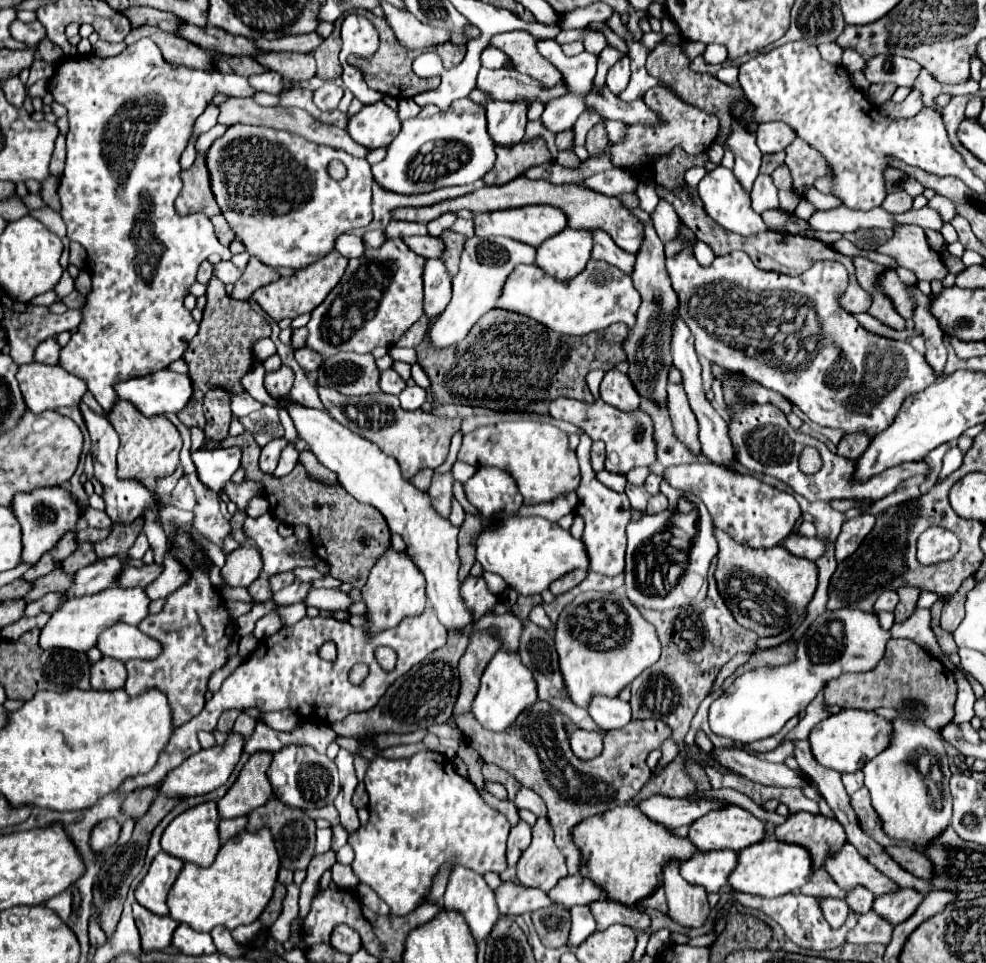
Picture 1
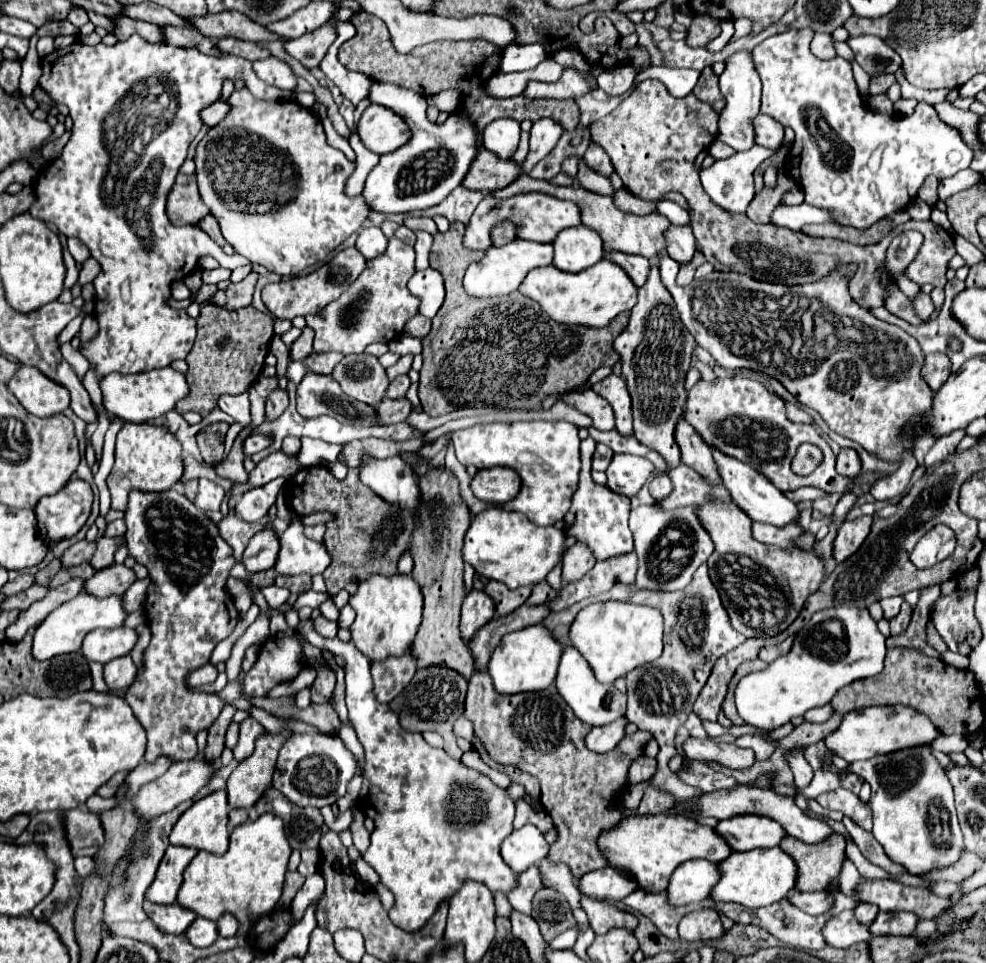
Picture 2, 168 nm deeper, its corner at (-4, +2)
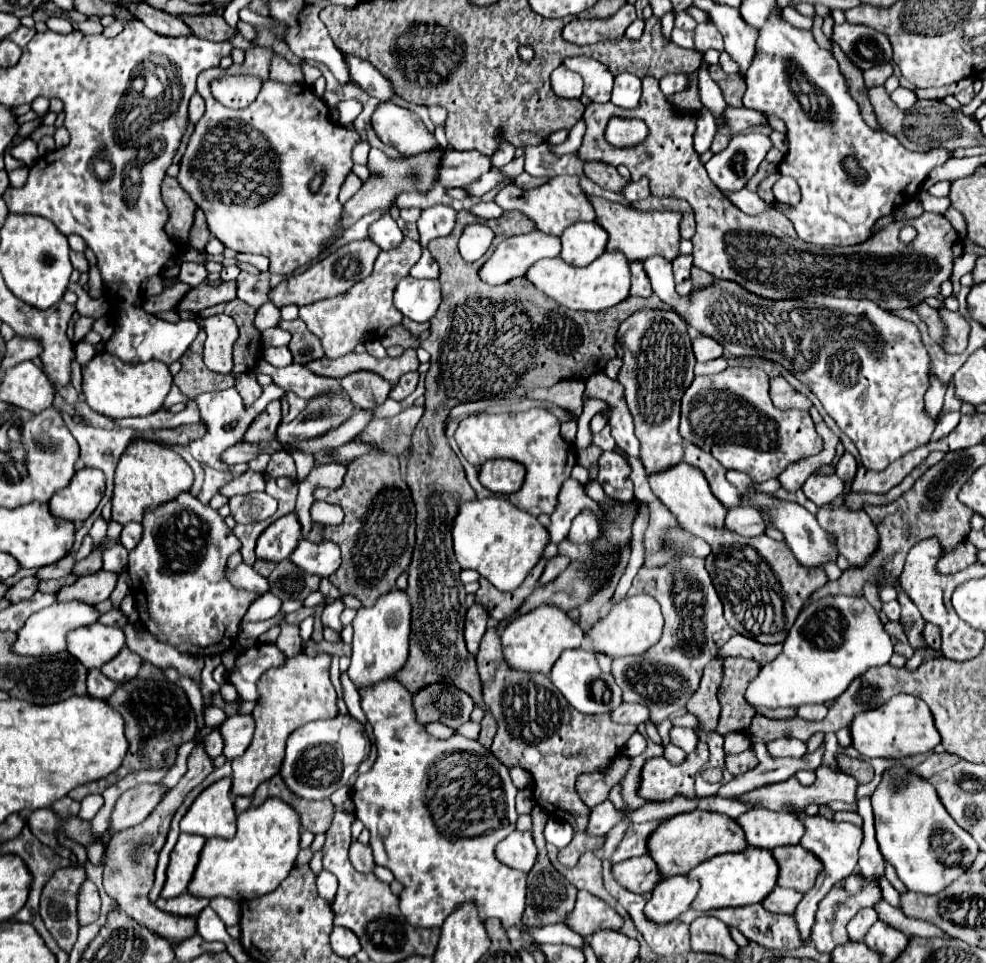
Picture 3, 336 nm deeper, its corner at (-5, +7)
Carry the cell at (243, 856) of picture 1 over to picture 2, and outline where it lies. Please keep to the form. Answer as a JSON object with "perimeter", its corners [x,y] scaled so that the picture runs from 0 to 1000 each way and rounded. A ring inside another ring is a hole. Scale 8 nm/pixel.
{"perimeter":[[[266,845],[260,854],[237,860],[233,881],[227,889],[215,889],[211,885],[201,885],[197,889],[181,924],[181,939],[217,957],[227,949],[235,949],[243,957],[241,970],[249,972],[258,957],[278,945],[286,928],[294,885],[296,881],[290,872],[286,852],[278,845]]]}

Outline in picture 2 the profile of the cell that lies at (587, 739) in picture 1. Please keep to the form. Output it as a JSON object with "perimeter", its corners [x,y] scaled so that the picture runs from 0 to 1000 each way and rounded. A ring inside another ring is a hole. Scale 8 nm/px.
{"perimeter":[[[627,746],[625,750],[621,752],[615,752],[615,754],[604,754],[604,756],[598,756],[598,760],[594,762],[594,777],[598,777],[600,781],[619,781],[631,766],[633,766],[633,754],[635,754],[635,746]]]}

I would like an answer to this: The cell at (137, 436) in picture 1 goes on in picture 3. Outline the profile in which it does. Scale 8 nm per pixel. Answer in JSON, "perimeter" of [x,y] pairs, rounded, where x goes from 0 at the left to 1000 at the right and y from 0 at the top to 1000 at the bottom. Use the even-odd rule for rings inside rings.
{"perimeter":[[[139,456],[129,464],[117,489],[117,514],[113,518],[113,531],[115,531],[113,539],[123,545],[133,541],[143,543],[147,531],[155,531],[157,526],[182,516],[184,512],[192,510],[194,504],[196,504],[196,489],[186,479],[184,472],[159,460],[153,458],[149,460],[145,456]]]}

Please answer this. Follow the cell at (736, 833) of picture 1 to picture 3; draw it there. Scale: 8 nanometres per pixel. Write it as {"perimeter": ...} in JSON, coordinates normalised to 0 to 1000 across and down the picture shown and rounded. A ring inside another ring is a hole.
{"perimeter":[[[760,840],[747,850],[747,855],[754,859],[760,877],[780,884],[794,877],[808,877],[814,869],[814,853],[796,842]]]}

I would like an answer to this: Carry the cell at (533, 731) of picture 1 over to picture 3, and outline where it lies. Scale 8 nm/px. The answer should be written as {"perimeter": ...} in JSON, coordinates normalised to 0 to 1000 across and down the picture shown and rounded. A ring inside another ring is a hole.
{"perimeter":[[[496,651],[490,659],[484,695],[490,707],[490,724],[498,736],[506,757],[500,767],[500,784],[514,796],[530,796],[541,807],[541,828],[561,850],[573,850],[583,859],[583,871],[567,884],[567,894],[581,900],[589,886],[610,880],[614,869],[599,869],[593,865],[597,840],[583,826],[583,811],[589,803],[605,801],[618,794],[634,776],[636,767],[646,759],[644,753],[620,751],[618,742],[591,742],[583,738],[559,709],[557,701],[534,701],[532,697],[518,697],[510,688],[510,674],[506,668],[506,653]]]}

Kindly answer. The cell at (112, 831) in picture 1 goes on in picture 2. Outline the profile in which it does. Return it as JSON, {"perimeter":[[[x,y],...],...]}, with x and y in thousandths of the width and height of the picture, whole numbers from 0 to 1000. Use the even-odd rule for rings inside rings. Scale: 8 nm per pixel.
{"perimeter":[[[91,841],[65,843],[67,866],[75,889],[95,889],[103,881],[103,854]]]}

